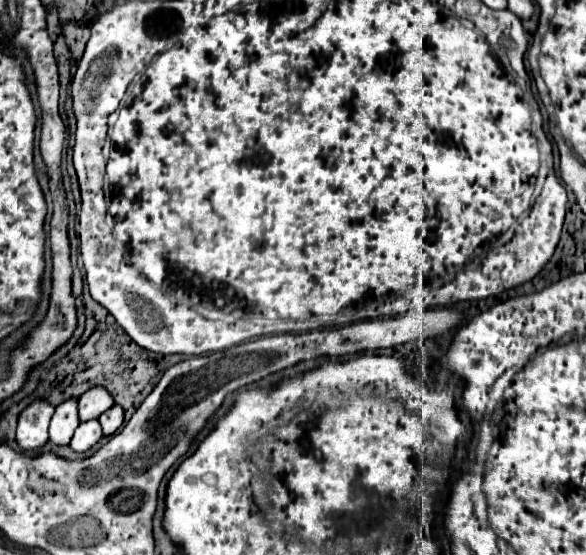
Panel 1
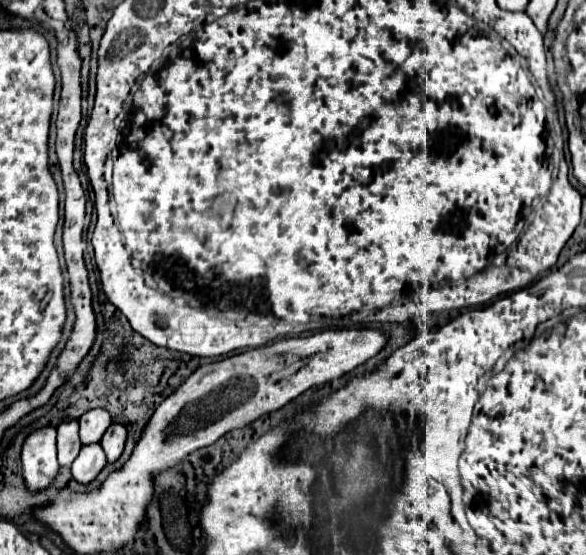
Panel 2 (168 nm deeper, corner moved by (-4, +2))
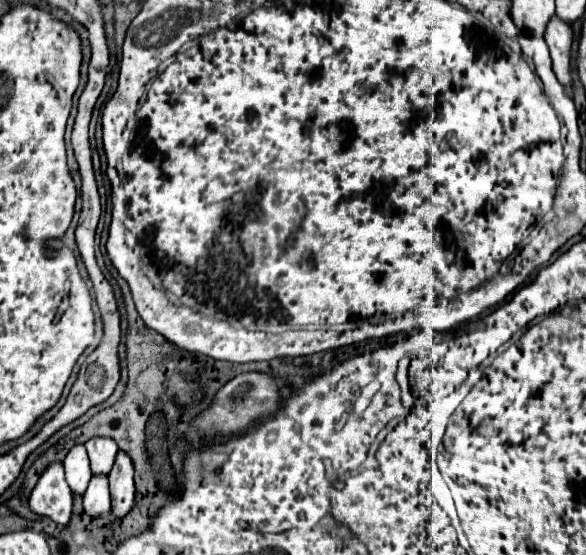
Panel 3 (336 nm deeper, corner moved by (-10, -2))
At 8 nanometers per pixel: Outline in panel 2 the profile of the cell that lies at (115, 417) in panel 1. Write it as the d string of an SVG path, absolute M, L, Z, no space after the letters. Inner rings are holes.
M112 423L100 441L108 463L116 463L120 459L124 451L124 443L126 443L126 427L120 423Z

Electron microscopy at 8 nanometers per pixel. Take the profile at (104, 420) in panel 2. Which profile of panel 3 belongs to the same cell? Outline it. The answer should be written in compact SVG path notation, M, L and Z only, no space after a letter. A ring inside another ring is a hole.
M92 437L86 443L86 451L90 457L90 465L92 465L92 473L104 473L108 475L114 463L114 455L118 451L116 441L112 439L104 439L104 437Z

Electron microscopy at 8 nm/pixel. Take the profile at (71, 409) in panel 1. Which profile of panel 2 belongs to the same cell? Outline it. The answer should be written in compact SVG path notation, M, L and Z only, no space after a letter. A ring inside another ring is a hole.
M66 421L58 427L58 461L60 467L70 467L72 461L80 453L80 439L78 439L78 421Z

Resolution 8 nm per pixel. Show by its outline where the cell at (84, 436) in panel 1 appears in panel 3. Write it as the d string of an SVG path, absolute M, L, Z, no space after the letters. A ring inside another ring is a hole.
M92 475L86 491L84 491L84 511L88 515L104 515L110 511L110 493L108 493L108 477Z

